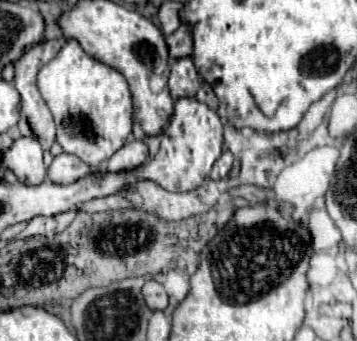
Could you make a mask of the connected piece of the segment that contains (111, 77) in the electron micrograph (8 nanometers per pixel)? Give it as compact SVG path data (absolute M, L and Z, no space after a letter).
M74 39L40 69L38 89L54 115L56 141L88 165L110 159L132 133L132 99L124 75L86 55Z

